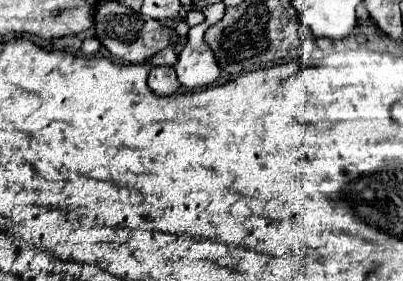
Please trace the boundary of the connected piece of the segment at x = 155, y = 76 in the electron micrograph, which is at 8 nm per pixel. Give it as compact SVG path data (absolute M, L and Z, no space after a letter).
M152 67L148 75L148 87L156 95L172 95L178 91L180 83L174 67Z

